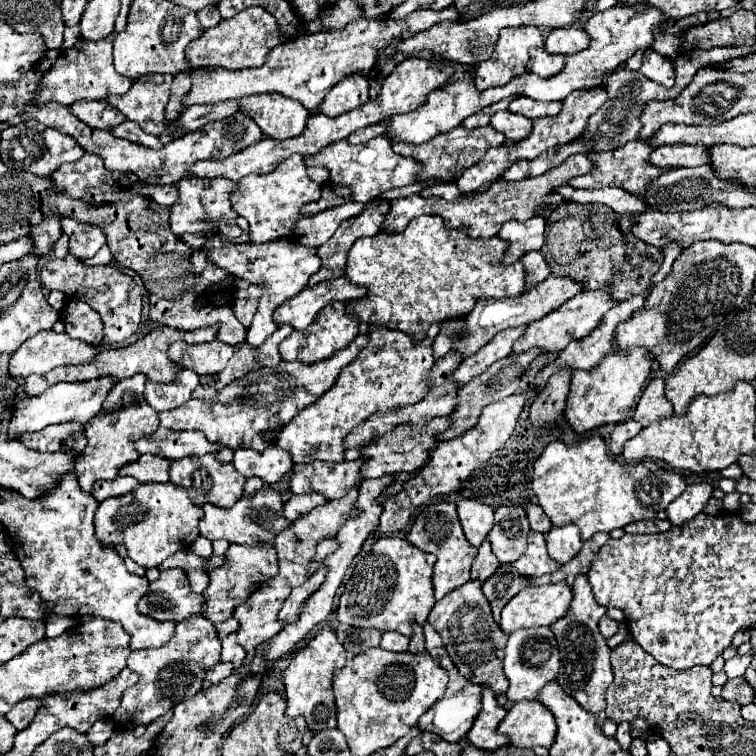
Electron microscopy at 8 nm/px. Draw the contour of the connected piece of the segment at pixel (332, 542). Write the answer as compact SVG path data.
M329 538L329 540L319 542L319 544L317 544L317 556L315 556L315 560L313 560L309 572L313 572L313 570L315 570L315 564L319 566L319 564L321 564L329 554L333 554L335 550L337 550L337 540L335 540L335 538Z

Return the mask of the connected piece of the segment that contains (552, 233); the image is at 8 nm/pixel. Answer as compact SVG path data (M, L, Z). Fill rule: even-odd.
M563 202L547 218L541 254L555 276L583 280L585 290L607 290L615 300L645 292L661 266L661 252L631 234L633 218L621 218L603 204Z

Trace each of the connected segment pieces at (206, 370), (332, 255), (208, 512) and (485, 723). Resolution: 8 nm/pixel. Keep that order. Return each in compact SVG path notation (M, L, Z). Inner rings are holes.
M223 342L195 344L195 346L173 344L169 348L169 356L183 368L189 368L201 376L209 376L225 368L225 364L233 356L233 348Z
M367 204L369 208L361 212L359 216L353 216L349 220L343 220L337 228L337 232L321 246L317 248L317 256L321 258L321 270L309 280L309 284L317 284L323 280L339 278L345 274L347 254L353 243L361 237L374 236L380 231L383 216L389 212L389 204Z
M265 486L261 488L261 492L251 494L251 496L243 496L233 508L217 508L213 504L205 504L203 512L205 516L199 520L199 532L201 536L209 538L209 540L227 540L229 544L243 544L243 546L257 546L257 544L273 544L273 536L277 536L277 532L283 532L285 528L289 528L289 520L285 520L281 516L283 512L283 496Z
M483 686L483 708L467 734L467 740L485 752L495 752L501 746L509 746L509 738L497 732L499 722L505 718L507 710L501 708L495 700L495 694L489 686Z

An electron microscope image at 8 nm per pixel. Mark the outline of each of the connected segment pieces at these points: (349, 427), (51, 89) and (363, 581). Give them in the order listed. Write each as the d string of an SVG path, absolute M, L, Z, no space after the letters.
M433 324L427 332L427 338L415 346L411 336L387 328L369 328L369 344L361 354L341 370L335 386L321 396L315 404L305 408L301 416L295 416L277 438L277 446L291 454L295 464L309 464L315 460L343 462L345 460L345 438L363 424L375 412L395 410L401 406L417 404L423 400L431 388L429 372L435 364L433 340L439 332L439 326Z
M111 32L105 40L97 40L97 42L81 38L73 48L61 52L53 68L43 76L33 104L59 102L59 104L71 106L79 100L105 100L111 94L129 92L133 80L117 74L113 68L113 56L111 56L113 40L115 40L115 32Z
M379 538L373 544L371 552L355 566L353 576L345 582L345 592L341 594L341 602L337 608L337 620L341 624L357 626L357 628L375 628L381 632L393 630L393 632L399 632L399 634L411 638L413 622L423 626L427 622L427 616L429 616L433 604L435 604L433 584L431 584L433 564L435 564L433 554L419 550L417 546L409 544L403 538Z

